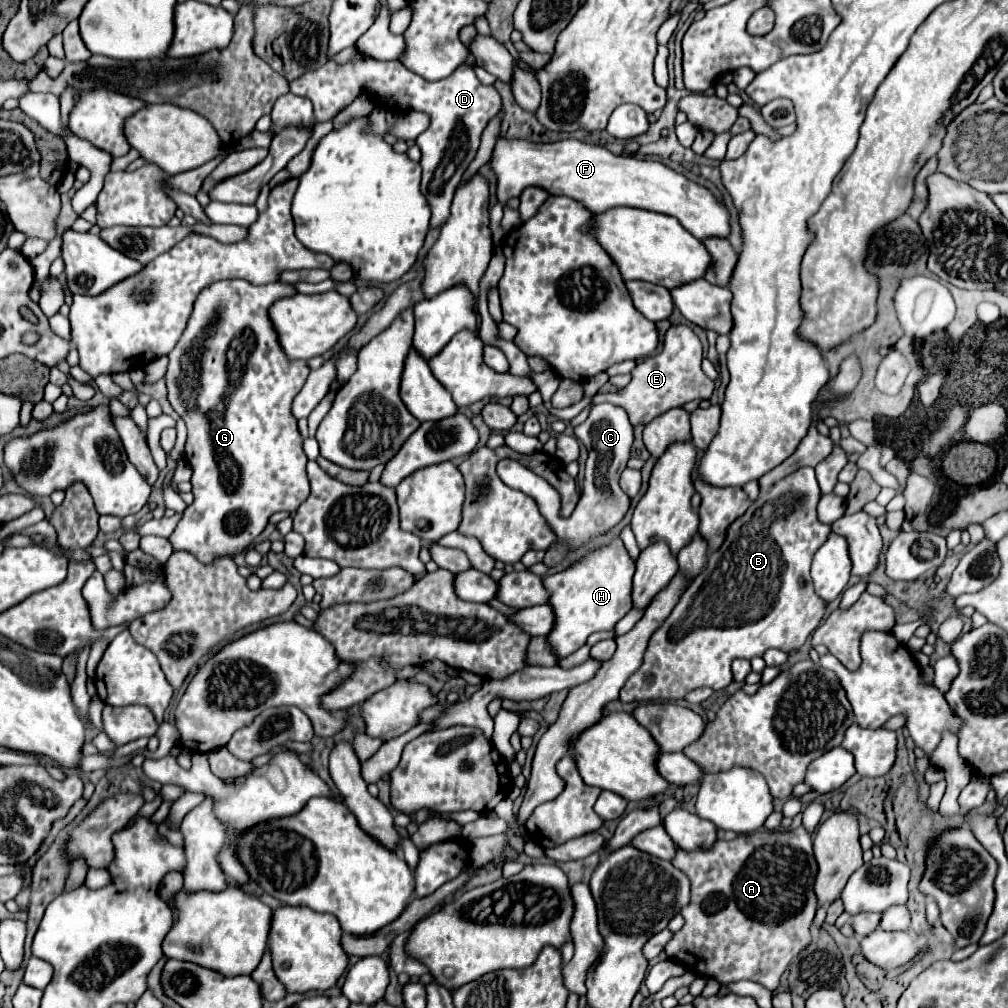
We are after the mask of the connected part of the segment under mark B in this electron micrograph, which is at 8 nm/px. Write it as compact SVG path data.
M799 468L773 484L769 492L761 494L747 512L727 528L725 542L709 554L707 566L683 592L681 602L673 608L661 628L651 636L641 668L621 690L621 702L681 700L695 690L695 686L725 688L731 684L731 662L735 658L751 660L755 656L763 656L767 648L789 652L791 648L803 646L807 636L819 626L827 608L827 602L813 592L809 576L813 554L831 532L831 526L817 518L819 500L821 490L815 470Z

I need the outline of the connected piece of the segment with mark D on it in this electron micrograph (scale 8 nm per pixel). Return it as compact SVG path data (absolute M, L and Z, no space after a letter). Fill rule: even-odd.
M357 52L353 62L345 66L335 66L335 62L329 60L323 68L305 72L297 80L289 82L289 92L309 98L315 108L315 120L325 122L333 118L343 106L351 104L365 90L365 86L377 98L381 98L383 94L393 96L391 106L399 110L419 110L431 116L431 126L421 136L417 136L417 144L423 152L421 192L431 206L431 228L441 228L449 218L453 194L461 184L467 166L473 162L477 154L481 132L485 130L489 120L495 118L501 110L501 98L495 86L481 84L479 78L475 76L475 70L467 64L461 64L451 76L443 80L429 82L407 70L397 60L375 62L369 56ZM399 96L409 96L409 98L399 98Z

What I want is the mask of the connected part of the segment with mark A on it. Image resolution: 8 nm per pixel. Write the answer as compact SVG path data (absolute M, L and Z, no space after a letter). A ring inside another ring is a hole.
M801 826L797 830L761 830L749 836L737 836L731 842L717 840L709 850L679 850L673 864L687 874L691 882L691 904L681 910L685 926L675 932L665 946L669 960L683 964L689 972L715 978L721 984L751 980L775 992L791 958L811 942L809 926L815 918L817 896L813 892L815 856L813 838Z

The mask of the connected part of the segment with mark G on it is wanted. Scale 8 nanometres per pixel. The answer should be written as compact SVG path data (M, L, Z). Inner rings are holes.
M221 280L221 282L215 282L211 286L207 286L199 298L195 300L195 306L193 306L193 314L189 318L189 324L181 336L181 340L177 342L177 346L169 352L169 366L167 366L167 374L165 374L165 380L167 380L167 390L169 390L169 402L173 406L173 410L185 420L187 424L187 444L185 444L185 458L189 460L191 468L193 468L193 478L191 478L191 484L193 484L193 504L185 508L181 520L177 522L177 528L175 532L169 536L169 542L173 546L173 550L187 550L187 552L193 552L197 556L197 560L201 560L203 564L213 564L213 560L219 560L221 556L237 556L237 554L245 554L245 550L253 544L253 540L265 530L267 526L267 520L271 514L275 512L295 512L299 508L299 504L309 496L309 478L305 476L305 464L307 464L307 456L303 452L303 438L297 430L297 418L293 416L291 412L291 406L293 406L293 400L297 396L297 392L303 388L307 376L309 376L309 368L307 368L307 362L305 360L285 360L285 354L281 352L279 344L277 344L277 334L271 326L271 320L267 316L267 308L283 298L283 296L291 296L295 294L293 286L291 284L285 284L285 282L275 282L275 284L263 284L263 286L255 286L255 284L249 284L247 280ZM183 360L191 362L193 366L193 372L197 376L191 376L191 374L185 374L185 368L183 368Z

